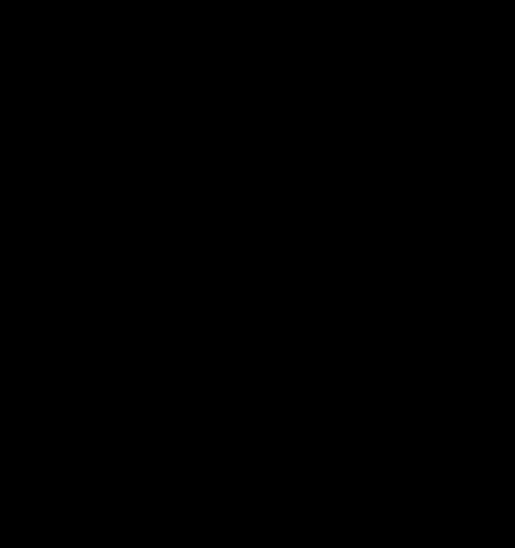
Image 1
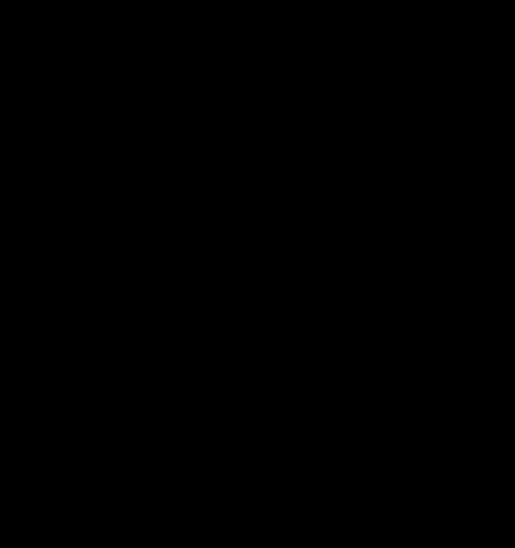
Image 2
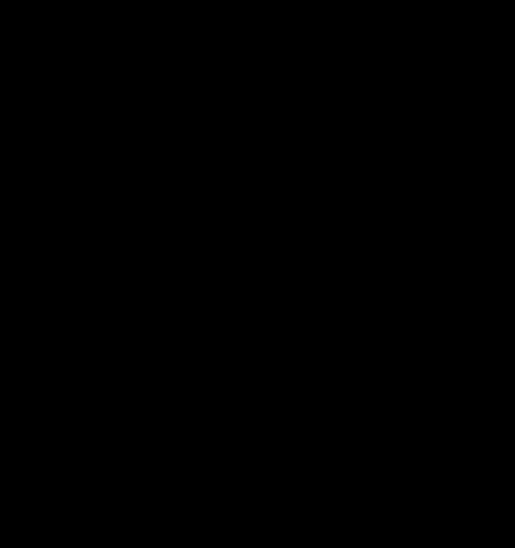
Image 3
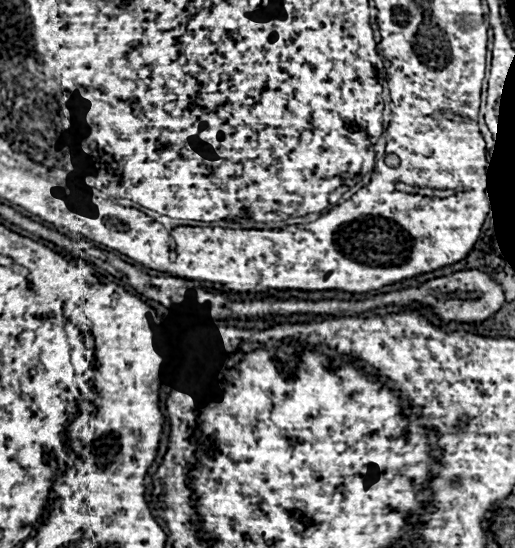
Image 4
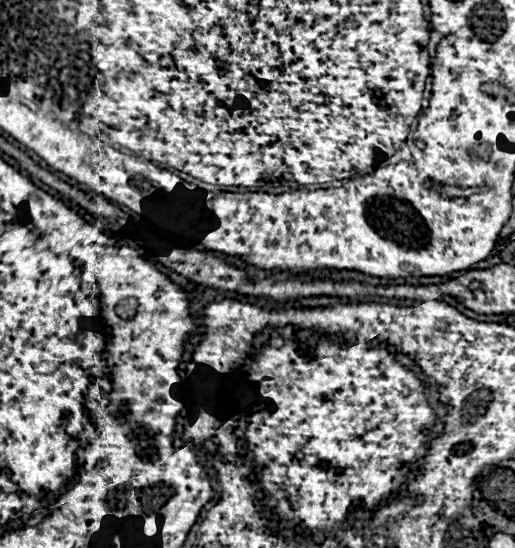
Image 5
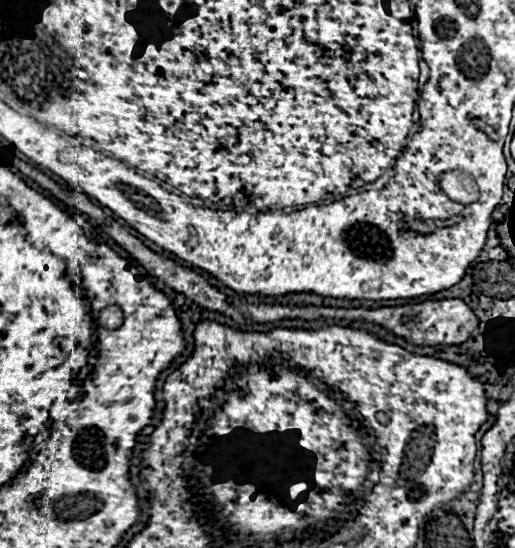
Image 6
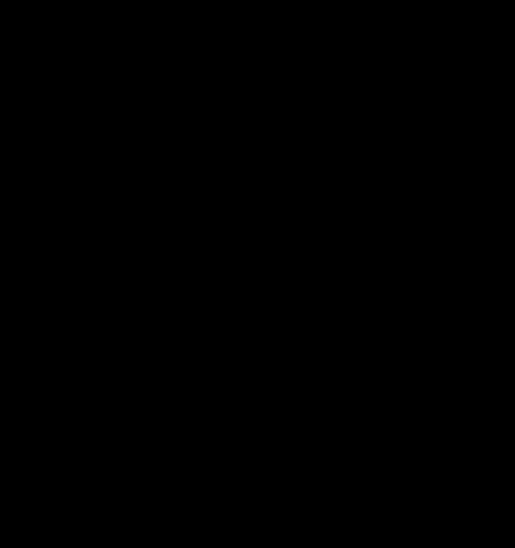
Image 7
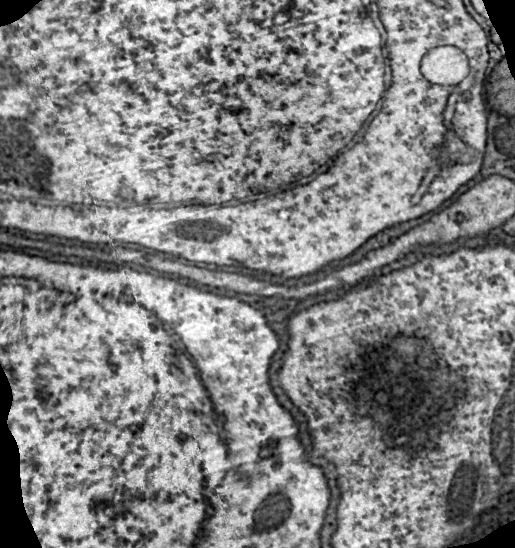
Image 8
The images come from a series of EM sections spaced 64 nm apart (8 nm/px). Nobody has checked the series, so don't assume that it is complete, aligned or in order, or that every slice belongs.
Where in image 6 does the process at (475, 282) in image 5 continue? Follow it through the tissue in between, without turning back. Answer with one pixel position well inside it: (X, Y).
(446, 323)

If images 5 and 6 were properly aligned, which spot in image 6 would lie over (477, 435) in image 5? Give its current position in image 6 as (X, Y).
(426, 479)

